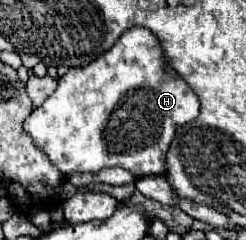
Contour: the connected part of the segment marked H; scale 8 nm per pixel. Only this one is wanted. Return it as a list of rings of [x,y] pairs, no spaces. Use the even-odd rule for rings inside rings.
[[[134,27],[122,35],[110,51],[86,67],[70,69],[58,79],[56,91],[36,107],[24,123],[26,135],[42,149],[50,163],[58,167],[64,177],[74,173],[100,173],[102,169],[122,167],[134,175],[134,179],[160,175],[164,171],[166,151],[174,139],[176,127],[198,117],[198,97],[176,77],[170,69],[162,69],[162,51],[158,39],[142,27]]]

